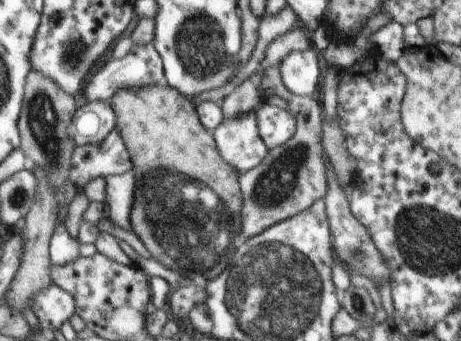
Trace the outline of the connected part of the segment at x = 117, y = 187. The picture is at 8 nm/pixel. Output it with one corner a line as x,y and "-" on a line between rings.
134,169
120,175
111,175
106,178
106,200
110,206
109,219
111,224
131,230
129,216
135,198
135,185
139,179
135,176

